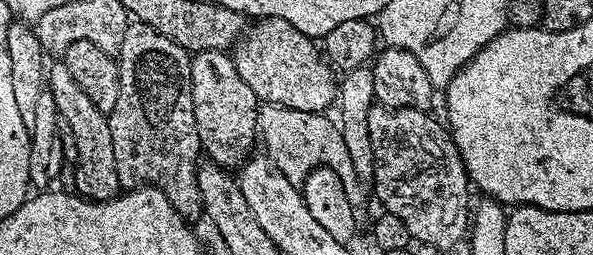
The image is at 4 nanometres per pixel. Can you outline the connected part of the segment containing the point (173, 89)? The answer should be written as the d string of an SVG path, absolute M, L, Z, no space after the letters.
M130 22L126 25L124 42L118 47L116 56L120 98L116 98L116 106L108 115L112 130L112 154L116 158L119 185L126 190L143 186L159 188L187 222L193 221L193 216L203 215L202 195L196 180L203 151L192 106L191 53L172 42L172 38L157 32L152 26Z

